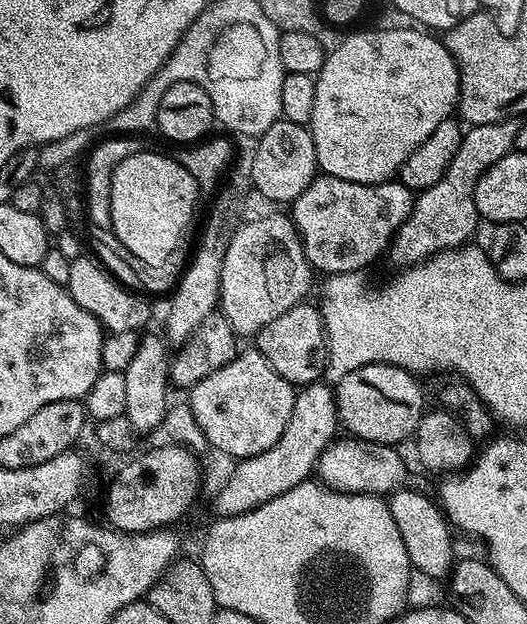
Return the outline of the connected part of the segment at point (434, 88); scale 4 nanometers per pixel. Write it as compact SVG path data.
M417 26L409 27L413 28L377 28L374 32L353 32L334 52L332 49L326 55L321 71L315 77L317 82L315 110L311 110L311 118L307 125L309 131L313 133L318 169L324 175L360 184L384 184L392 181L400 173L403 162L407 162L411 150L415 150L415 146L419 146L419 142L425 141L433 133L435 126L439 126L439 122L450 119L454 115L457 99L461 93L461 75L457 69L457 63L447 50L444 39L437 37L436 40L433 37L436 35L432 31L422 30Z

